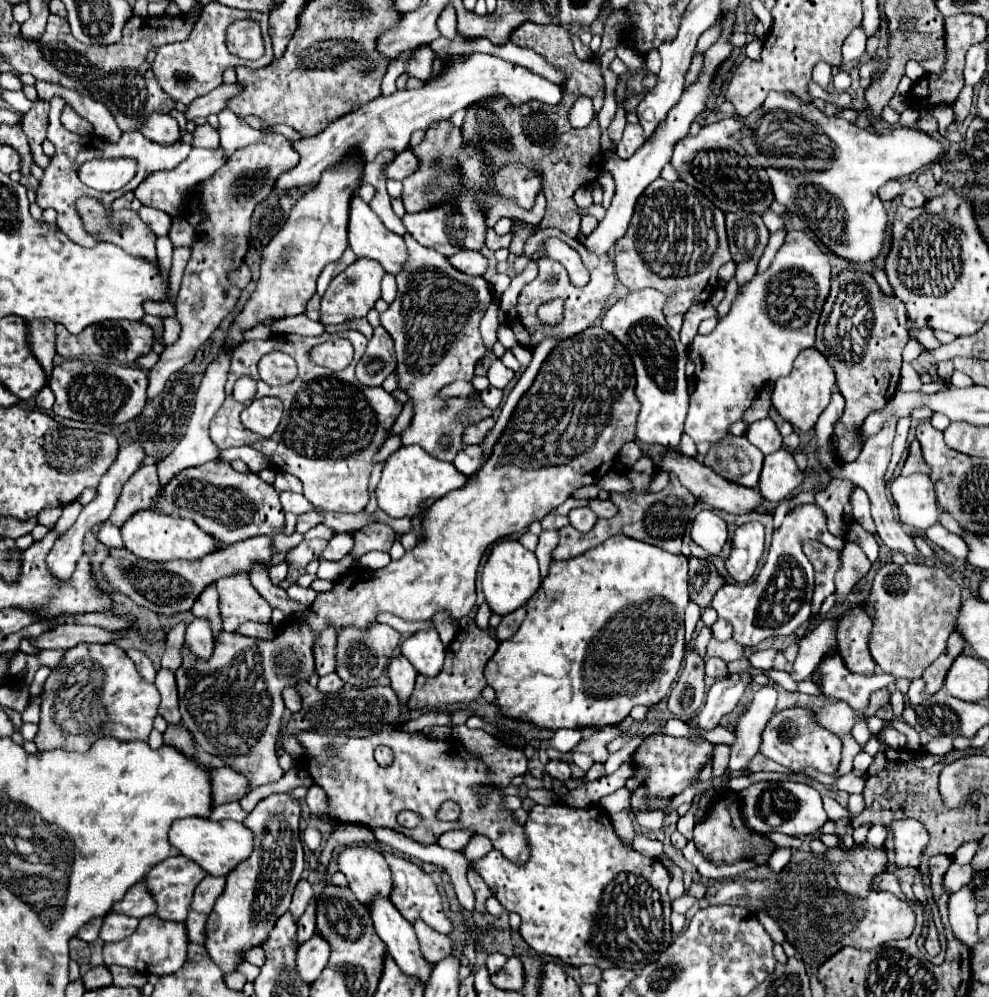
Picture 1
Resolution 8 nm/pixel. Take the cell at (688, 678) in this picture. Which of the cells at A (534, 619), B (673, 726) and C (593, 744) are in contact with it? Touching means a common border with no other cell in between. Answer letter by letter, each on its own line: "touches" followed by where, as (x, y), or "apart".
A: touches (678, 674)
B: touches (678, 718)
C: apart

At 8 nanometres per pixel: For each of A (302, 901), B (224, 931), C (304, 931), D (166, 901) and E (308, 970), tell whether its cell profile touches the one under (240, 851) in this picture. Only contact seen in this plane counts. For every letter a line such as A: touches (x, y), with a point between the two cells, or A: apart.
A: apart
B: touches (251, 852)
C: apart
D: touches (195, 862)
E: apart

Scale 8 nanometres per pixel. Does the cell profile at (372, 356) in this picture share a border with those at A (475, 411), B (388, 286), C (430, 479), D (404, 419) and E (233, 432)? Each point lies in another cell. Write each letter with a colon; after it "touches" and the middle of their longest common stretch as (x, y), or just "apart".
A: touches (393, 345)
B: apart
C: apart
D: apart
E: touches (356, 366)

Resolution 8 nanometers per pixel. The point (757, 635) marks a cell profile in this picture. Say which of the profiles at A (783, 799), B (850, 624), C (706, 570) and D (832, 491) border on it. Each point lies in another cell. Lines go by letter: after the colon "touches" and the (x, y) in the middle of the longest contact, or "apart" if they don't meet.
A: apart
B: apart
C: touches (713, 595)
D: touches (826, 522)

